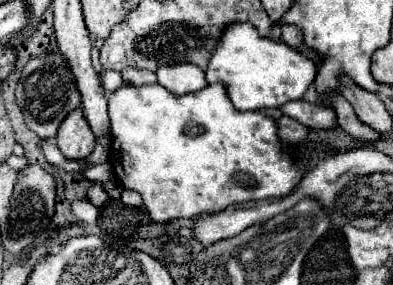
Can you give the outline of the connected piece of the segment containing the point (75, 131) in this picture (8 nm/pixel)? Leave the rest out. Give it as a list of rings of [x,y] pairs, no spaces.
[[[81,108],[73,110],[59,126],[57,148],[73,160],[83,160],[95,146],[95,134]]]

